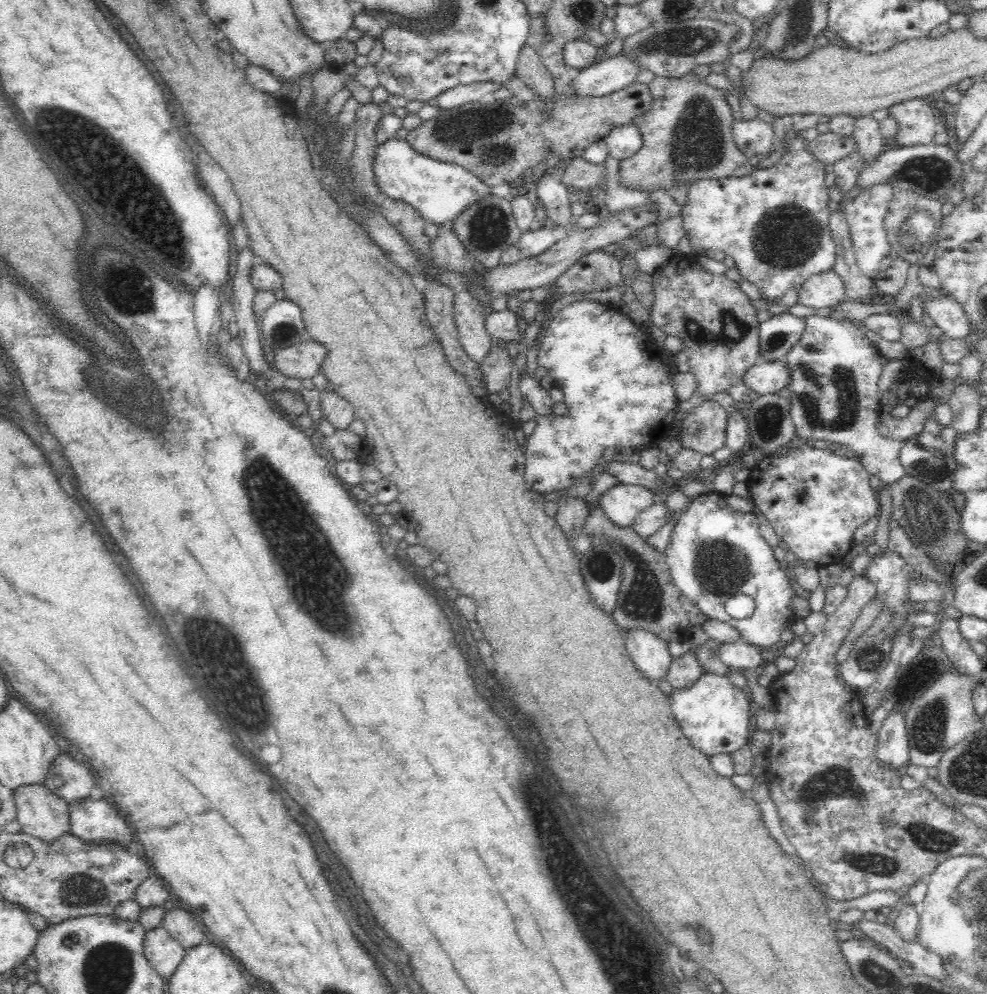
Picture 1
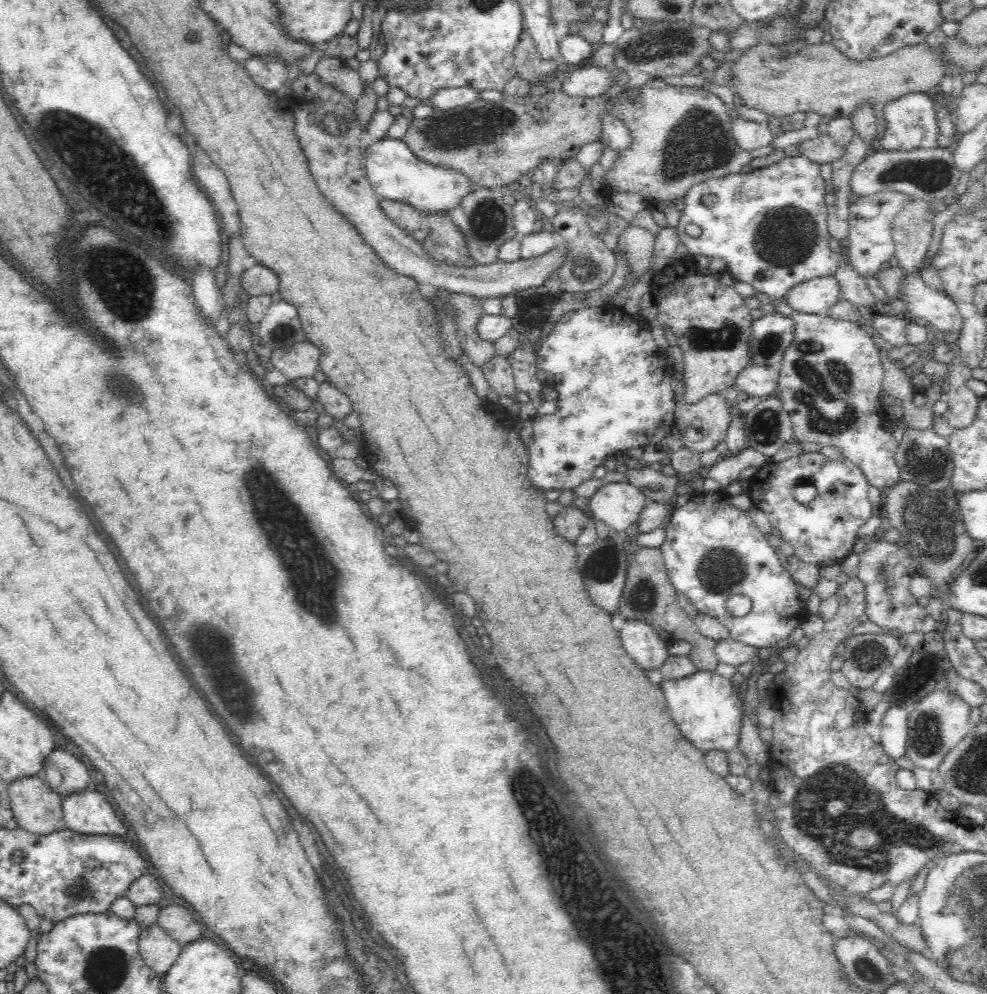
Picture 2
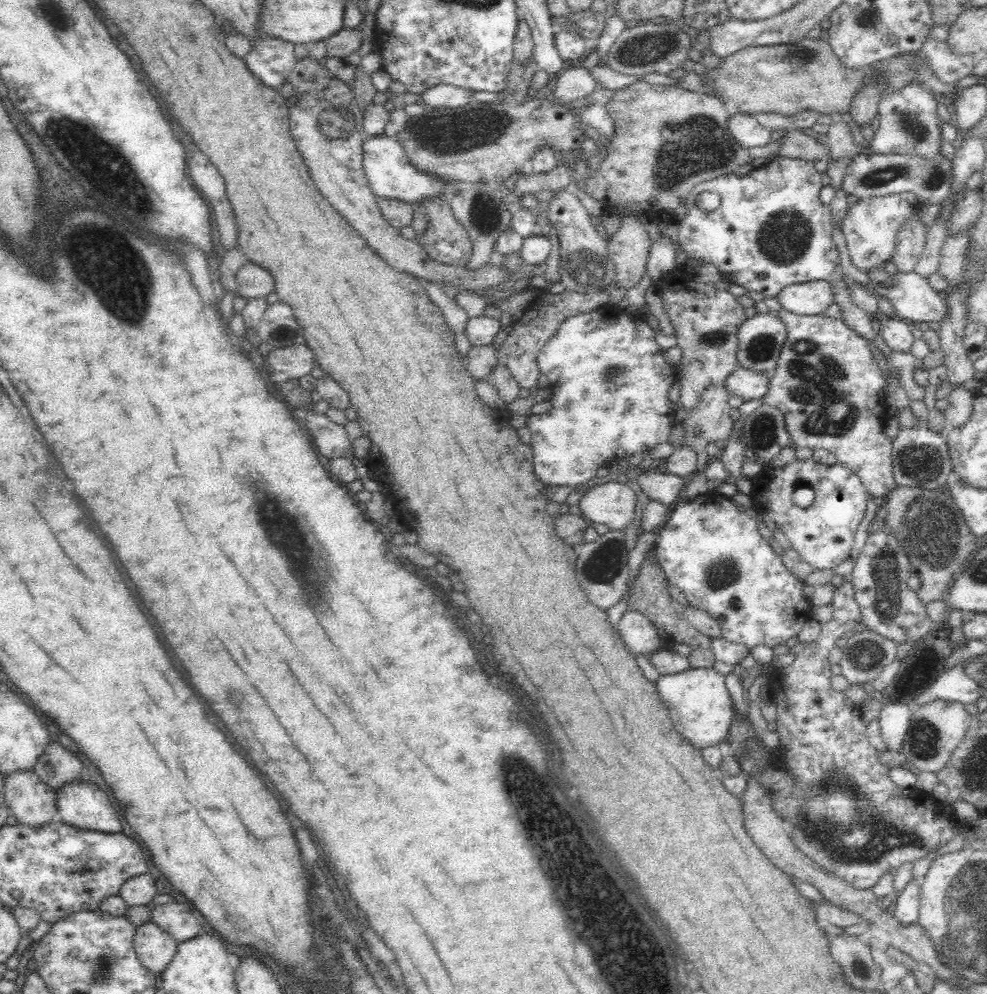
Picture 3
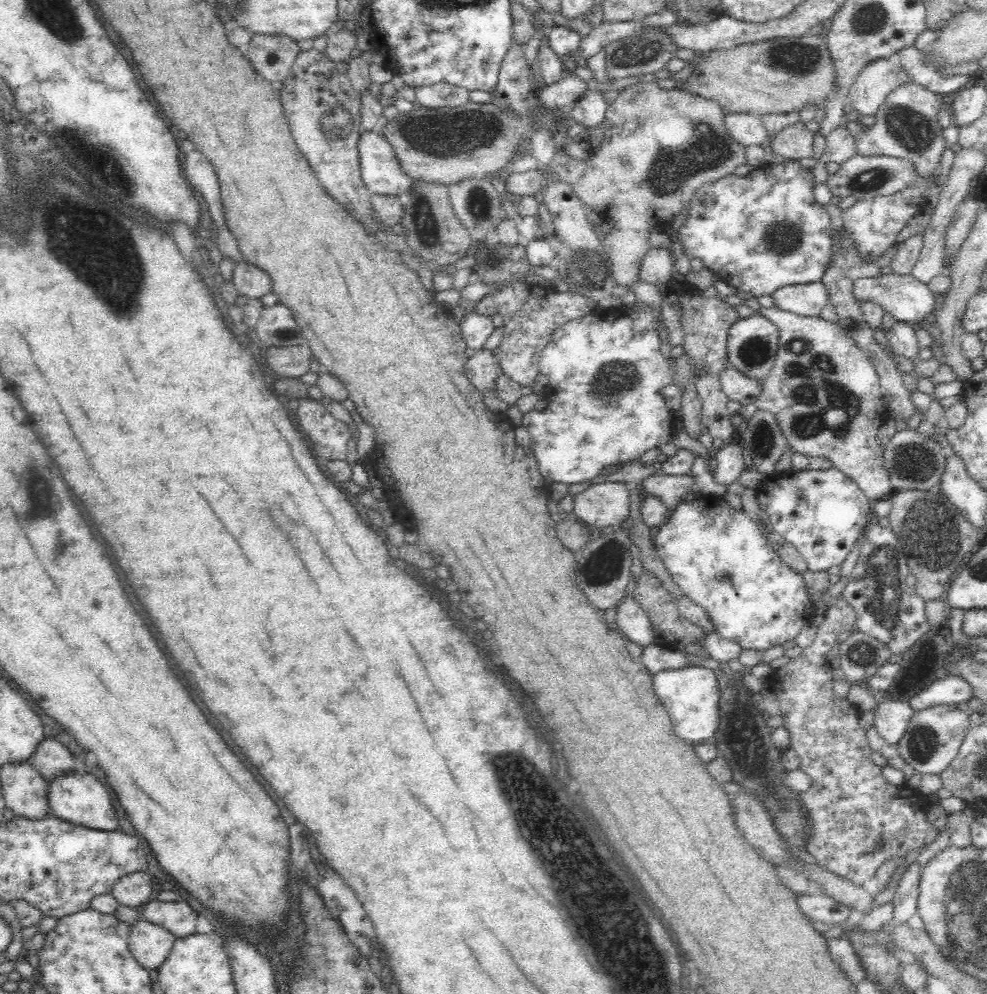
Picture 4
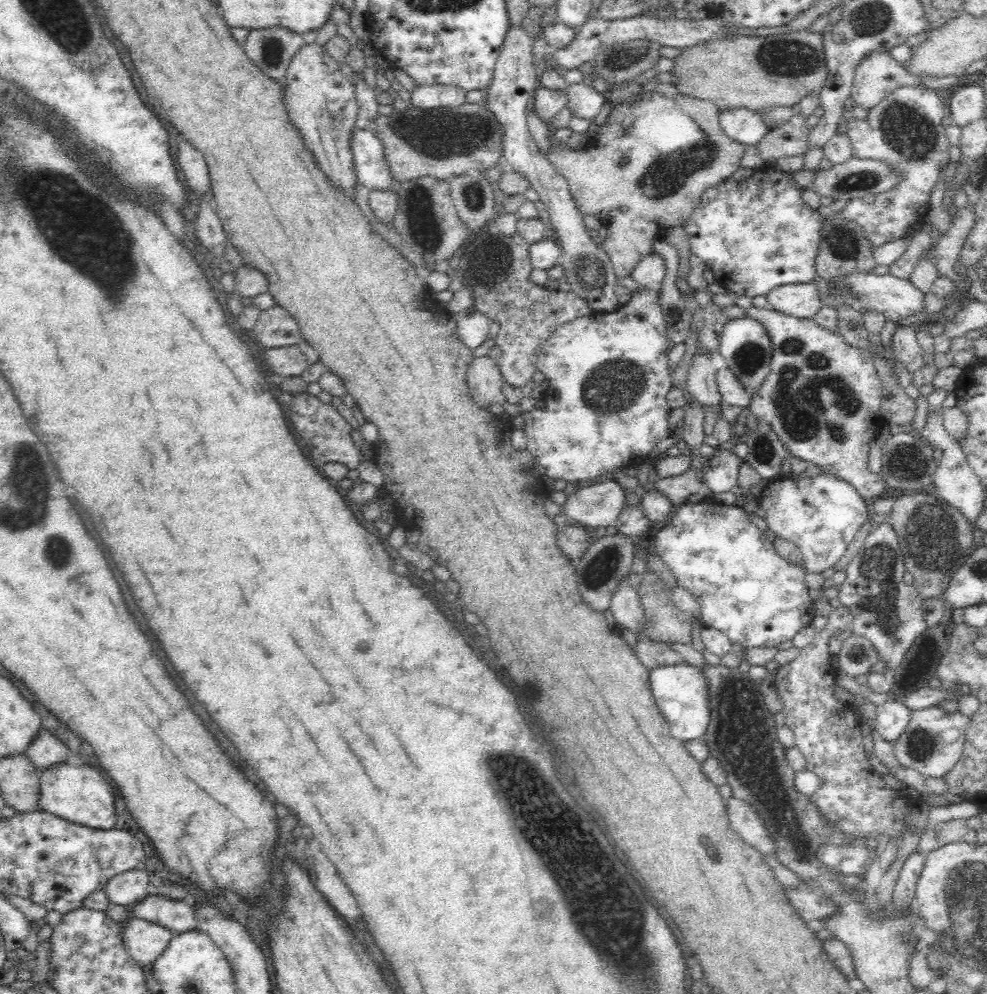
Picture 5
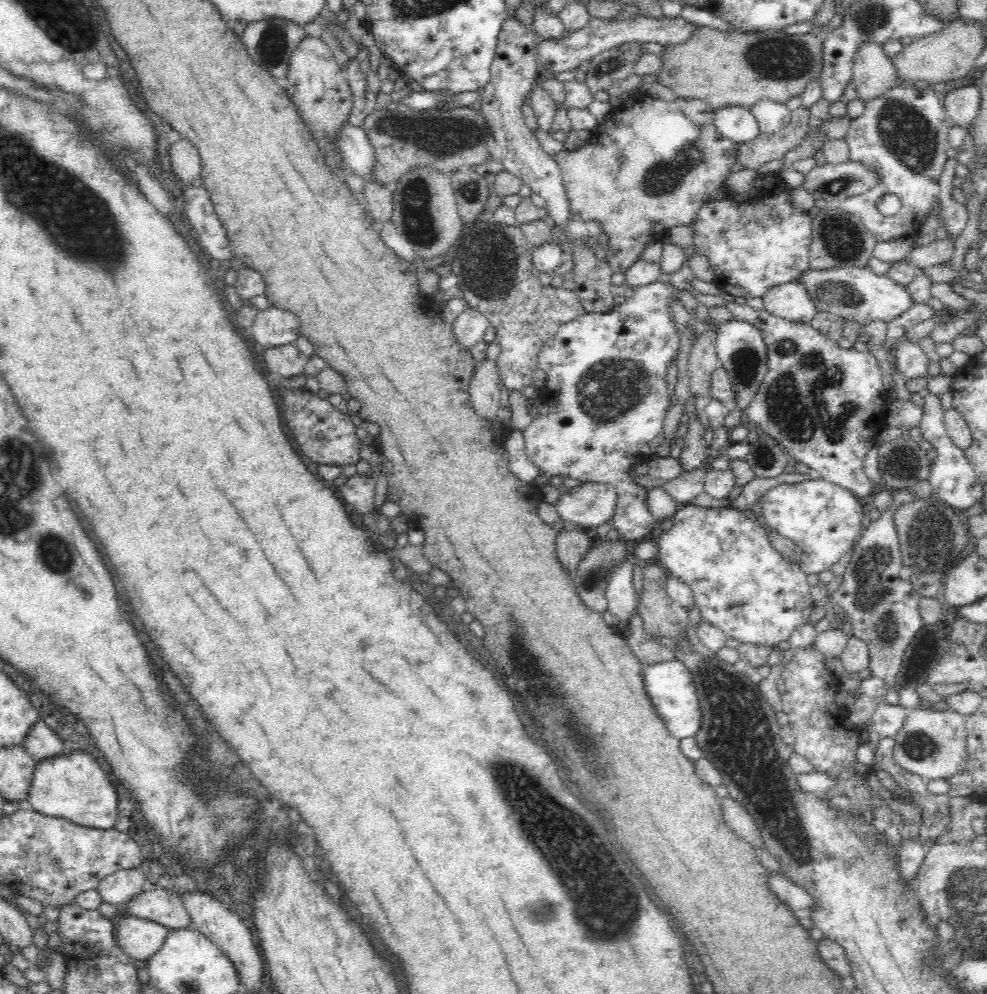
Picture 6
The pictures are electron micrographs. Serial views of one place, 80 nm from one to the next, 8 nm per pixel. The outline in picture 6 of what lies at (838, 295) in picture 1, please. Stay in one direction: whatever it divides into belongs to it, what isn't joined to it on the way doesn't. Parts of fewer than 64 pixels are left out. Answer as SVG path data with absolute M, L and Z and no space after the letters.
M797 282L783 283L770 288L762 297L764 310L778 319L809 323L817 314L804 286Z

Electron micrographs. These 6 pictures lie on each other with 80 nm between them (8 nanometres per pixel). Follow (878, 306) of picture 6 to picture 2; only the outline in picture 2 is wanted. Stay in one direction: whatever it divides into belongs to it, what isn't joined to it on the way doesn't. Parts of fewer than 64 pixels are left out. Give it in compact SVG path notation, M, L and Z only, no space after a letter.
M919 272L906 274L898 299L905 301L906 311L901 315L909 321L922 319L937 333L961 331L963 319L956 304L943 291L926 285Z

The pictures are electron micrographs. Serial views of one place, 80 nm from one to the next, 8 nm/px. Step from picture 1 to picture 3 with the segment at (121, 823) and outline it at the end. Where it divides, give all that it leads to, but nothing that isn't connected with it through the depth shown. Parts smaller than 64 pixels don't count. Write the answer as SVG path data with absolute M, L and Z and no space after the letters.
M78 780L55 790L58 819L76 828L118 833L120 817L98 785Z

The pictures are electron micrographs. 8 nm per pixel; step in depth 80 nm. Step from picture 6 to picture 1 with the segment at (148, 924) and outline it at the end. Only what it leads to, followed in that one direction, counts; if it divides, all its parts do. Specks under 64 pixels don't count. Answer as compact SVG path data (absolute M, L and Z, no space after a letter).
M156 926L151 930L145 930L142 940L142 954L149 962L149 966L163 978L172 976L178 964L182 962L186 949L172 939L167 930L162 926Z

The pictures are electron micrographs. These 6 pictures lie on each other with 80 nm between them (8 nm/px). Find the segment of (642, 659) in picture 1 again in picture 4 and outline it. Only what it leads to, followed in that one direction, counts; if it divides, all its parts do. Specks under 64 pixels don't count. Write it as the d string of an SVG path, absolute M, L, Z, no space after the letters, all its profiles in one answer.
M625 593L622 598L618 598L614 609L616 611L615 626L623 636L627 636L640 646L648 646L656 640L649 616L636 602L633 594Z

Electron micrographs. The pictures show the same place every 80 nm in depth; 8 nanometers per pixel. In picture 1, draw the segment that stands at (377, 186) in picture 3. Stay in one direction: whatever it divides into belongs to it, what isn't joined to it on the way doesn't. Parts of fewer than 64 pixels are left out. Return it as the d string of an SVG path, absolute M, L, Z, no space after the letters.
M389 138L377 145L375 154L376 158L372 160L374 183L378 185L383 196L411 204L430 222L451 224L454 216L462 212L462 208L491 193L491 188L482 183L476 175L460 165L440 162L414 151L406 138Z

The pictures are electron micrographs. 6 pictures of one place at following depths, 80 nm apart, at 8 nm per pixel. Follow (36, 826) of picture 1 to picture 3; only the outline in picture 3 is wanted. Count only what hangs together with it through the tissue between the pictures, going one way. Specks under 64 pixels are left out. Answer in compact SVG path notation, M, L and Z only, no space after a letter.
M34 770L3 775L3 781L7 808L18 822L42 826L58 819L55 790L40 780Z

